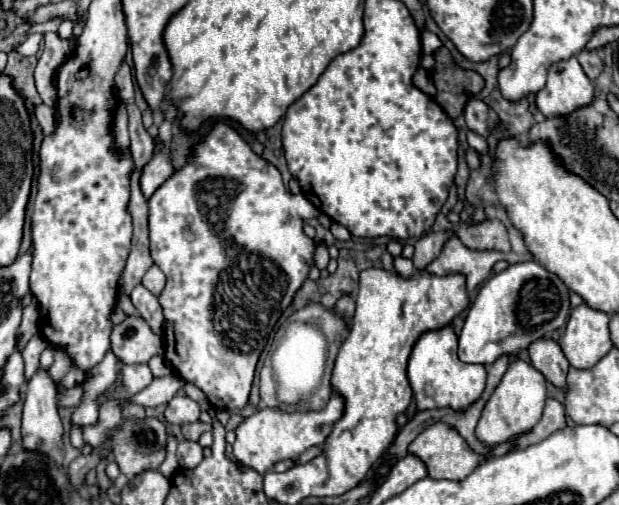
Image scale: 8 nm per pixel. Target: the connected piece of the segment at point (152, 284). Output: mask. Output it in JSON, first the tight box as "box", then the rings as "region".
{"box":[142,266,166,296],"region":[[[152,266],[152,268],[144,274],[142,284],[144,284],[152,294],[160,296],[162,290],[164,290],[164,286],[166,286],[166,276],[164,276],[164,272],[162,272],[158,266]]]}

